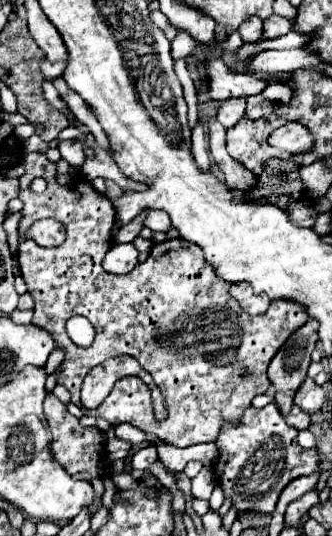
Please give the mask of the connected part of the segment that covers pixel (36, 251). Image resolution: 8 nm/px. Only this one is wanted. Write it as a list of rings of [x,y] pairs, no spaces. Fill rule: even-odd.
[[[26,153],[20,163],[24,165],[26,173],[20,177],[20,195],[18,195],[20,201],[24,203],[24,207],[22,207],[24,213],[18,223],[18,233],[20,233],[18,265],[20,265],[22,279],[26,281],[28,291],[34,299],[32,323],[38,325],[40,329],[46,329],[52,335],[52,339],[56,341],[56,345],[64,347],[64,351],[66,351],[66,357],[62,363],[64,369],[58,377],[58,383],[70,391],[72,403],[76,403],[84,415],[102,417],[112,425],[126,421],[134,427],[140,427],[146,433],[154,433],[158,439],[172,443],[176,447],[190,447],[196,443],[216,441],[224,423],[230,423],[230,421],[238,423],[244,409],[250,407],[250,401],[256,395],[266,393],[266,389],[270,385],[270,381],[266,377],[268,363],[276,355],[280,345],[284,345],[286,337],[292,335],[292,331],[296,331],[300,325],[304,325],[308,321],[308,317],[304,317],[304,309],[300,309],[300,305],[292,305],[288,301],[272,301],[270,309],[266,313],[250,317],[248,313],[244,313],[240,309],[238,301],[228,293],[232,283],[220,279],[216,275],[216,269],[204,259],[202,249],[184,239],[168,239],[164,243],[154,245],[150,259],[146,259],[144,263],[138,263],[136,269],[132,269],[132,273],[126,273],[126,275],[108,273],[102,267],[102,259],[108,253],[108,243],[112,243],[112,227],[116,223],[116,211],[114,211],[114,205],[110,203],[110,199],[100,195],[92,187],[92,183],[86,179],[74,179],[68,185],[60,185],[56,163],[50,163],[44,157],[44,153]],[[36,177],[44,177],[48,181],[48,189],[40,195],[34,195],[30,191],[30,183]],[[44,217],[52,217],[52,219],[60,221],[68,233],[66,241],[54,249],[40,247],[36,241],[26,237],[26,231],[32,227],[32,223],[38,219],[44,219]],[[74,315],[84,315],[96,327],[96,339],[88,349],[80,349],[78,345],[74,345],[64,329],[66,319],[70,319]],[[220,321],[234,321],[238,325],[240,339],[236,337],[236,325],[220,325]],[[116,355],[132,355],[134,359],[138,359],[142,369],[146,369],[152,375],[154,383],[160,387],[164,401],[166,401],[168,417],[164,421],[158,421],[154,417],[150,389],[136,376],[119,379],[112,389],[112,393],[96,409],[82,407],[80,389],[82,389],[84,377],[88,375],[88,371],[92,367],[96,367]],[[242,367],[246,367],[250,371],[250,375],[246,379],[240,375]]]

